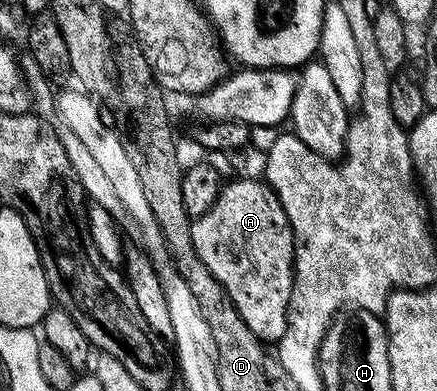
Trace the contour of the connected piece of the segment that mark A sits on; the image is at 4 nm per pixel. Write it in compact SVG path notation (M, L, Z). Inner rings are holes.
M253 178L226 181L215 204L203 216L192 219L189 227L199 260L223 284L239 316L243 316L243 324L266 344L280 342L287 332L293 291L293 229L269 183Z

